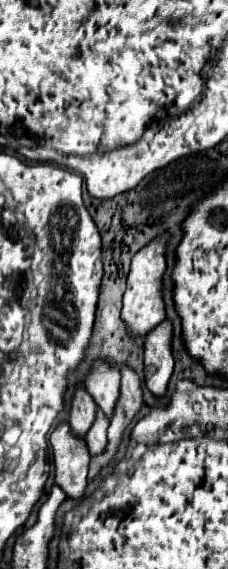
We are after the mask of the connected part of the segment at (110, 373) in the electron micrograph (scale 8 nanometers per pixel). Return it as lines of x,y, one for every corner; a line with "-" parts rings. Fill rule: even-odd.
95,360
87,374
85,388
93,396
97,406
107,416
111,416
113,406
119,398
119,368
115,364
101,364
101,360

